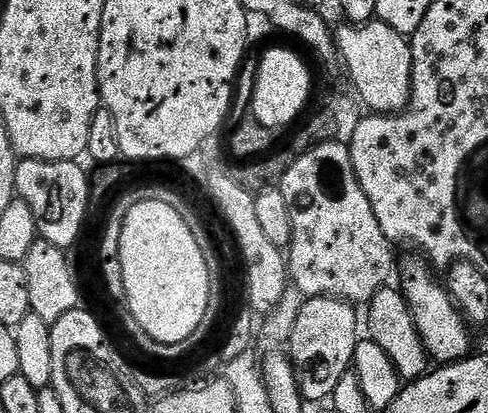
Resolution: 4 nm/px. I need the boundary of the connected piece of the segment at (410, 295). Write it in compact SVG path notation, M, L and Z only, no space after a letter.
M424 259L409 260L405 265L400 265L401 284L399 291L405 295L405 301L415 320L415 330L419 330L419 338L423 346L429 351L430 361L438 365L454 364L456 360L464 360L470 355L469 332L470 325L465 323L464 316L453 306L453 300L445 291L444 283L433 281L434 273Z

